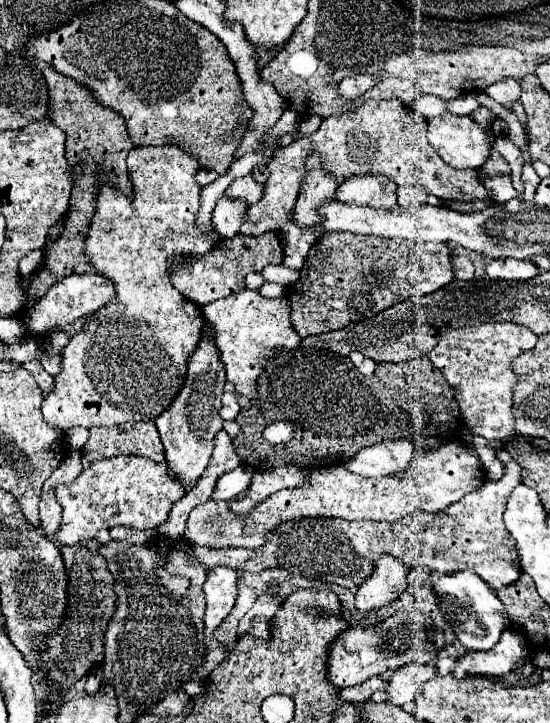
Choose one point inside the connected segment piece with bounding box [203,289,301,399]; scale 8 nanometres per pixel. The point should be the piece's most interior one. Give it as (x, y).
(248, 326)

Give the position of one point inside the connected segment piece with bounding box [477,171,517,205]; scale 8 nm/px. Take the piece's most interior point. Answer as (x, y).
(500, 188)

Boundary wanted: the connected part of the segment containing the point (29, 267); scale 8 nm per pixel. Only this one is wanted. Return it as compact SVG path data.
M41 249L27 253L27 255L21 259L21 263L19 263L19 271L21 271L21 275L27 275L27 273L35 271L35 269L39 267L41 259L43 259L43 251L41 251Z

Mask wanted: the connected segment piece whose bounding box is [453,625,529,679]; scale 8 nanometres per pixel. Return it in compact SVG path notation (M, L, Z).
M513 625L501 633L499 643L491 651L469 651L453 669L453 677L461 679L467 675L483 675L483 677L501 677L513 669L513 665L529 657L529 643L523 631Z

